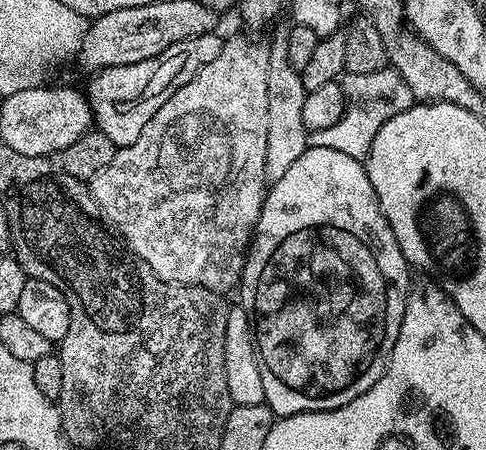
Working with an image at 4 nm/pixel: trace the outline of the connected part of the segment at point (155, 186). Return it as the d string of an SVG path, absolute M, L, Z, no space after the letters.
M241 37L226 40L221 46L219 55L207 63L207 67L199 67L197 74L191 78L143 127L143 135L135 139L135 143L123 145L118 148L116 155L94 175L88 182L89 192L93 194L95 203L107 215L109 224L117 230L119 236L125 240L126 245L133 250L155 275L164 281L171 281L178 285L198 285L212 293L228 294L228 289L236 290L241 283L241 272L245 269L245 259L249 251L249 242L253 239L253 230L257 227L257 220L261 214L261 204L265 201L267 182L265 168L267 167L267 67L269 66L269 50L264 44L256 45L253 41L244 41Z

